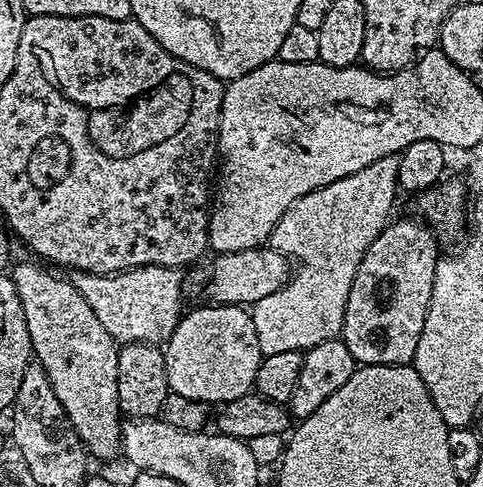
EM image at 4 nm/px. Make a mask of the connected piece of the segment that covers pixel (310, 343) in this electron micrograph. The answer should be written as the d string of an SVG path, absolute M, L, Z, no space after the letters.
M398 155L384 156L384 160L376 160L376 164L368 164L368 168L344 176L344 180L336 180L324 188L308 192L308 196L296 200L292 208L280 216L268 242L273 249L293 260L296 269L288 285L280 292L264 296L251 309L256 336L264 356L286 351L305 352L316 344L324 344L324 340L341 335L348 292L352 288L352 280L356 280L356 268L360 268L360 260L364 260L364 252L368 252L372 240L376 240L378 233L391 221L390 209L394 206L394 197L400 194L399 172Z

